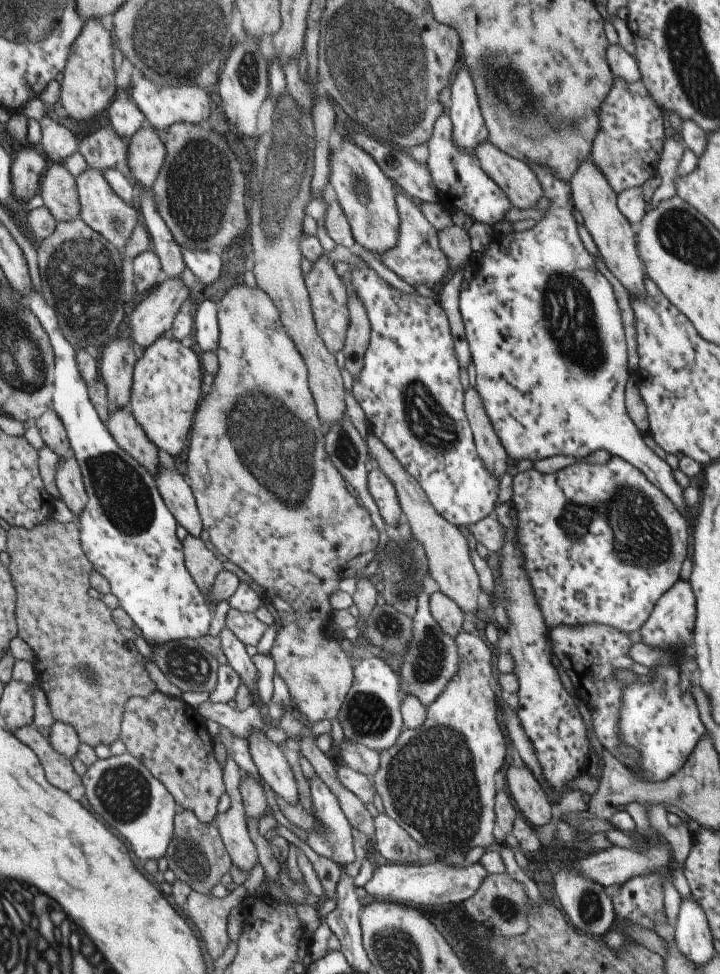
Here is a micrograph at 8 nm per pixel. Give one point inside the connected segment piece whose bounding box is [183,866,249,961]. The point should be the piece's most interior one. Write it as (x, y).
(208, 914)

